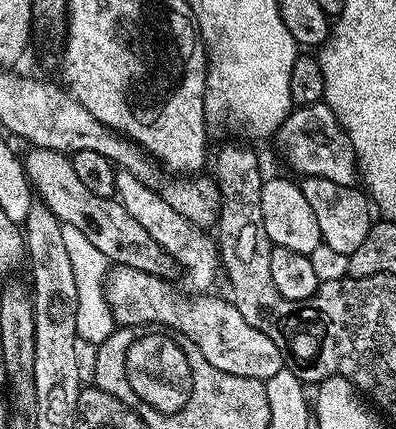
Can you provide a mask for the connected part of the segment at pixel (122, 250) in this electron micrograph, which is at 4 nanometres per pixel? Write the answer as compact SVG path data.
M33 147L29 152L24 152L23 164L25 176L31 180L40 198L41 195L45 198L42 199L44 206L55 213L61 224L75 225L110 264L139 269L152 275L168 276L171 260L159 241L155 241L155 237L151 237L151 233L147 233L147 229L143 229L143 225L139 225L139 221L135 221L135 217L131 217L131 213L127 213L127 209L123 209L116 198L95 197L91 189L81 184L73 168L73 160L66 152Z

